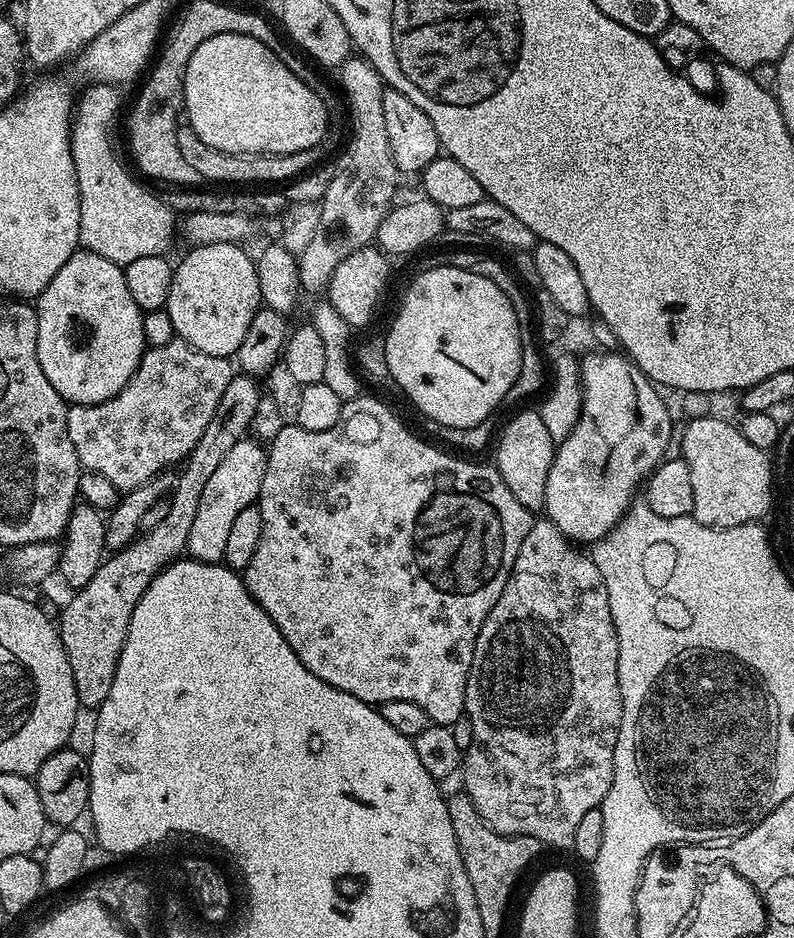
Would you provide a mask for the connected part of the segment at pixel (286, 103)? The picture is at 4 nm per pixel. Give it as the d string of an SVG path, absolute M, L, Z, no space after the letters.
M218 34L204 40L202 46L190 54L190 66L184 71L183 111L187 127L192 128L206 146L233 152L236 156L277 156L317 147L328 132L328 108L326 101L318 98L298 74L288 69L270 46L247 34Z

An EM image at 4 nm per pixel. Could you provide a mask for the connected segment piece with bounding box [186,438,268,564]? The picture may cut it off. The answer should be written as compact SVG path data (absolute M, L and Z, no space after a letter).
M245 438L234 442L233 448L222 458L222 463L214 470L214 474L206 481L202 489L202 499L190 525L190 538L186 549L193 560L201 560L207 564L219 564L226 554L226 541L234 518L246 506L257 503L260 499L262 478L266 474L268 454L265 445L255 438Z

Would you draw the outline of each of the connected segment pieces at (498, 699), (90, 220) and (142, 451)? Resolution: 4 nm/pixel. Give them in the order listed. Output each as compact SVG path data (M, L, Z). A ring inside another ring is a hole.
M546 518L537 519L532 523L530 526L530 534L526 534L526 538L522 538L522 546L518 546L518 558L514 558L514 566L512 567L510 578L506 582L506 586L502 590L498 602L494 602L494 606L490 610L486 622L482 622L482 630L478 634L476 645L474 646L474 662L470 666L470 674L466 682L464 715L470 718L472 745L466 749L462 756L462 777L464 776L462 788L463 791L467 792L470 802L474 802L474 810L478 810L478 814L486 822L486 826L490 826L495 832L503 836L529 836L530 838L538 838L538 842L542 846L548 847L549 844L552 848L571 849L572 843L574 842L574 833L580 823L580 819L586 815L589 810L599 808L600 805L604 803L606 794L610 790L610 782L614 778L614 746L618 742L618 730L622 722L622 698L620 697L620 687L618 686L618 634L614 630L614 618L610 614L610 598L606 594L606 582L602 578L598 566L594 563L591 555L589 555L587 551L577 547L573 541L562 534L562 530L558 530L558 526L554 526Z
M93 83L84 93L79 93L78 99L74 104L74 115L72 118L72 153L74 154L74 170L78 178L78 190L80 191L80 244L85 249L94 254L98 254L102 258L106 258L110 262L118 265L126 265L136 261L138 258L150 258L151 256L165 255L172 244L172 239L178 236L178 220L172 211L161 202L159 195L155 191L151 192L148 188L143 188L130 173L124 169L124 164L120 161L120 156L116 153L116 148L112 145L112 131L116 128L116 119L120 116L120 91L121 89L114 84L97 84Z
M173 338L166 346L148 348L130 382L114 398L101 404L74 404L66 414L66 430L80 459L81 469L102 474L118 490L131 490L161 475L171 464L179 465L206 431L214 409L230 386L234 364L229 357L202 354L185 340Z

